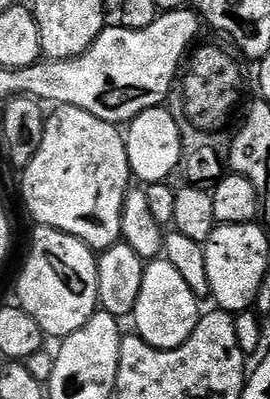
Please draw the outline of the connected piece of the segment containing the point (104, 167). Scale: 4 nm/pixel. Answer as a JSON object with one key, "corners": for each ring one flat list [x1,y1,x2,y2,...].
{"corners":[[59,106,46,117,43,125,43,137,37,154,33,154,27,167,22,169,23,204,27,212,36,221,36,225,61,230,73,238,88,244,96,253,105,251,120,243,121,214,123,202,133,184,129,158,126,157,124,133,116,125,101,118,93,118,80,108]]}

